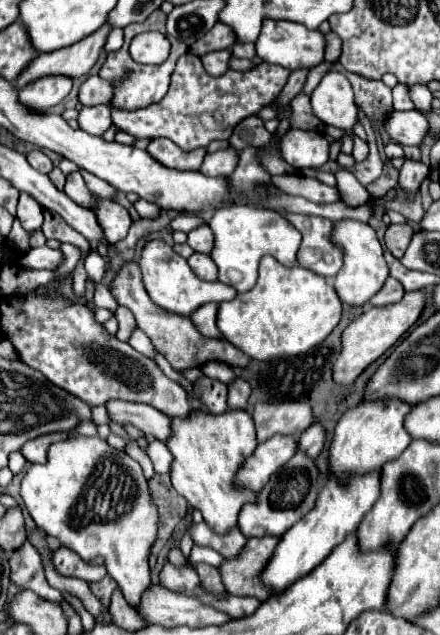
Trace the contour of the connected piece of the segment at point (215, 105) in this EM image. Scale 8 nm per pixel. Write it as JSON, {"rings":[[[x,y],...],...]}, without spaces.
{"rings":[[[185,53],[175,67],[175,73],[171,77],[171,87],[167,95],[149,107],[125,111],[113,107],[113,85],[107,79],[101,79],[99,75],[89,75],[81,87],[79,87],[79,103],[85,107],[95,105],[107,105],[111,109],[113,125],[121,131],[137,137],[137,139],[155,139],[155,137],[167,137],[175,145],[179,145],[183,151],[193,151],[199,147],[207,147],[215,139],[229,139],[235,125],[243,121],[249,115],[259,113],[263,107],[271,105],[279,91],[283,89],[287,77],[291,71],[279,65],[261,63],[255,69],[247,73],[239,71],[227,71],[223,77],[211,77],[201,65],[201,59]]]}

